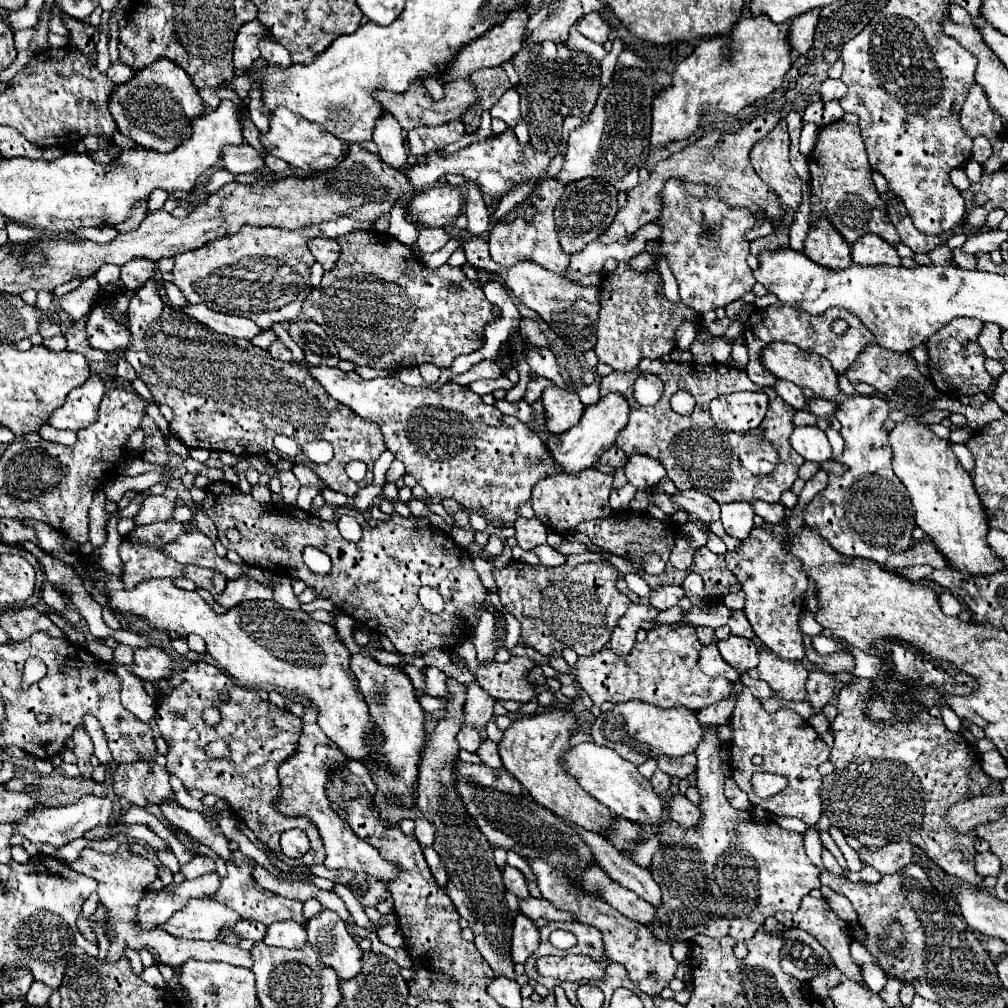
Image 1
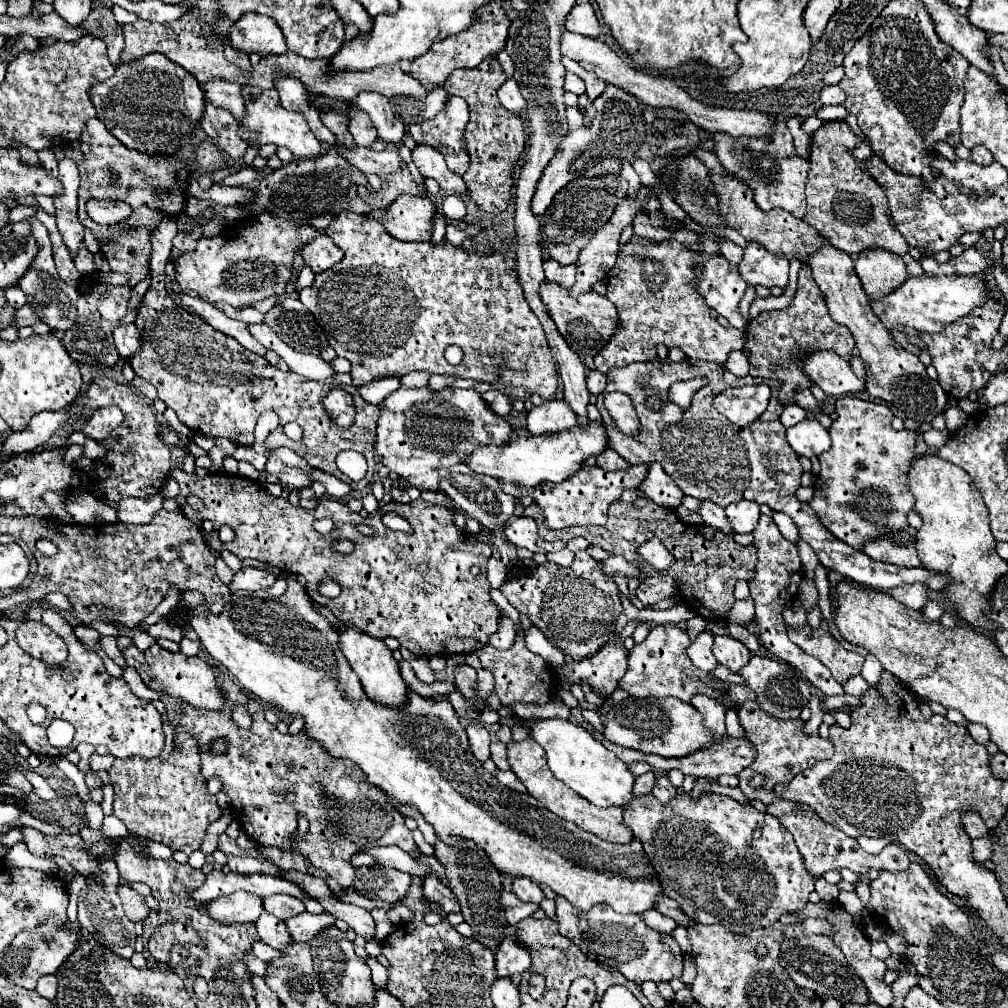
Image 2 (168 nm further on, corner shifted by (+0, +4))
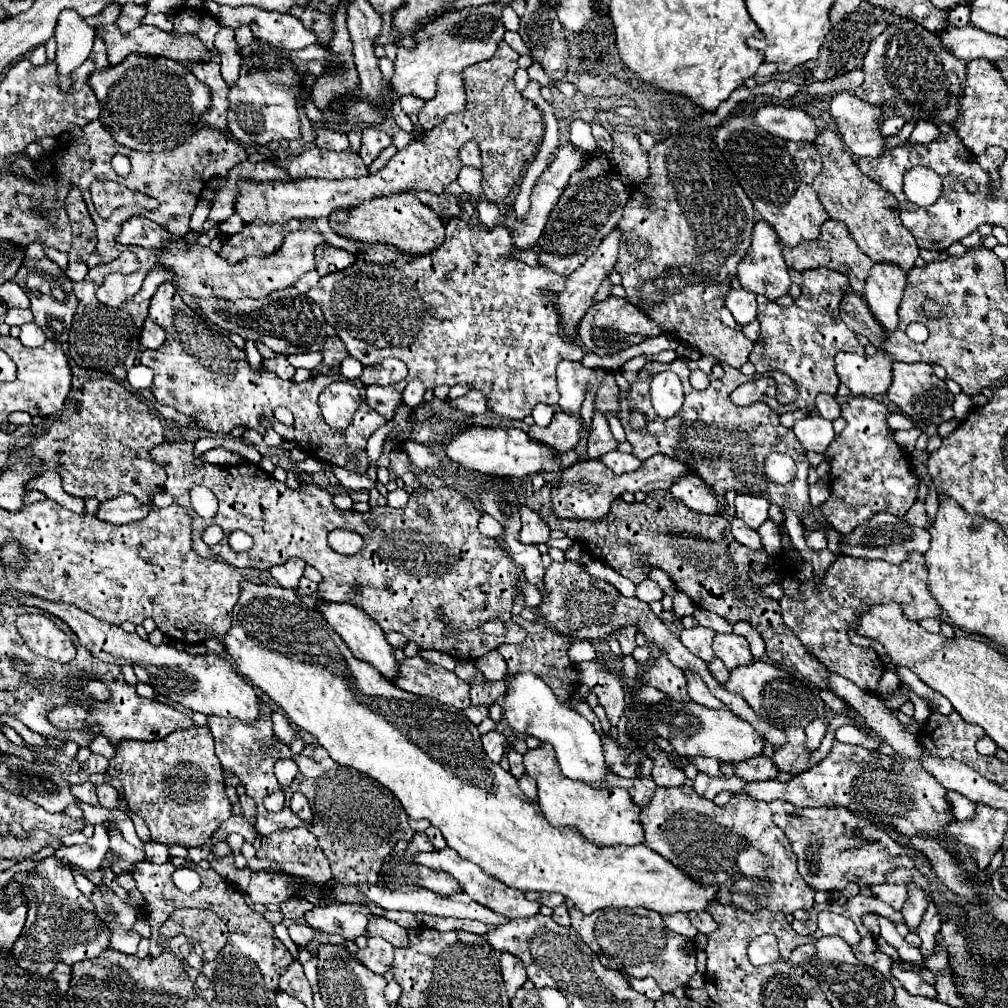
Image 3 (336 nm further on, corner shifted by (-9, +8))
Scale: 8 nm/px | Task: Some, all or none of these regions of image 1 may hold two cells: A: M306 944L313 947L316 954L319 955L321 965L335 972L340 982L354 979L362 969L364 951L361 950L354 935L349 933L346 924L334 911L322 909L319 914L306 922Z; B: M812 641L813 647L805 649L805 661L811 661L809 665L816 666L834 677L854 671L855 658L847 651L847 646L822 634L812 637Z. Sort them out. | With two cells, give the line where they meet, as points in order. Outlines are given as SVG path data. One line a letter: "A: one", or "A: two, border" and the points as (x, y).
A: one
B: two, border (813, 647), (821, 654), (844, 649), (846, 651)

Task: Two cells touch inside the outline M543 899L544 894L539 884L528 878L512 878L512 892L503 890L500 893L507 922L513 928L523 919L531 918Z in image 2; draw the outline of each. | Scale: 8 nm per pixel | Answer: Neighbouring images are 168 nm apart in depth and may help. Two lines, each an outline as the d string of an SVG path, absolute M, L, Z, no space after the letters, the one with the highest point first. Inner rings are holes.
M512 878L512 893L523 902L540 904L544 899L539 884L528 878Z
M503 890L500 893L500 902L503 904L507 922L515 928L523 919L531 918L533 913L537 911L540 904L523 902L512 892Z

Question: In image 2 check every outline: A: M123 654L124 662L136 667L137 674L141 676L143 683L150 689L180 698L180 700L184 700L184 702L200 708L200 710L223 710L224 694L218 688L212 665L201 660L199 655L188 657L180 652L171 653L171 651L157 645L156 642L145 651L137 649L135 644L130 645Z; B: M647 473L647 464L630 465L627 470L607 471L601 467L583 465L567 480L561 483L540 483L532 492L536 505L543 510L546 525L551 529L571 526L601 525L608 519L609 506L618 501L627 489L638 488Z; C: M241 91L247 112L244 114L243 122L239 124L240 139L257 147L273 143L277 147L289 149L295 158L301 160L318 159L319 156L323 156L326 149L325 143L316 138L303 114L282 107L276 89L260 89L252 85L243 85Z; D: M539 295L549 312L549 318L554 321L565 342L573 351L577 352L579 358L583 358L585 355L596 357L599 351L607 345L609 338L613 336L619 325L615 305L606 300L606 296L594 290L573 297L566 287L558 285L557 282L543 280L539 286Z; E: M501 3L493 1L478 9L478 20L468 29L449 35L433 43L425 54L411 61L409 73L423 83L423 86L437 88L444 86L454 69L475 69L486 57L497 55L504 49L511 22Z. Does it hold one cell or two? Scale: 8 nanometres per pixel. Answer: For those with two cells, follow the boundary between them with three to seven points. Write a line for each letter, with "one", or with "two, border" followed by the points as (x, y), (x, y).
A: one
B: one
C: one
D: one
E: one

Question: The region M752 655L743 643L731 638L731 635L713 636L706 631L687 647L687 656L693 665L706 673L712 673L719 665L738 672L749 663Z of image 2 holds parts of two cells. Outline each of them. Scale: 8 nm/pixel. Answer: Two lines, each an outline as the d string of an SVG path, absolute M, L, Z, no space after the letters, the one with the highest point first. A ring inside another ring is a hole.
M703 631L703 633L700 633L699 637L692 640L691 645L687 647L687 656L689 656L693 665L706 673L712 673L712 671L716 670L720 665L715 655L713 655L713 642L714 636L711 633Z
M731 635L714 636L712 650L717 662L733 672L743 669L753 655L747 650L747 647L744 647L743 643L731 638Z

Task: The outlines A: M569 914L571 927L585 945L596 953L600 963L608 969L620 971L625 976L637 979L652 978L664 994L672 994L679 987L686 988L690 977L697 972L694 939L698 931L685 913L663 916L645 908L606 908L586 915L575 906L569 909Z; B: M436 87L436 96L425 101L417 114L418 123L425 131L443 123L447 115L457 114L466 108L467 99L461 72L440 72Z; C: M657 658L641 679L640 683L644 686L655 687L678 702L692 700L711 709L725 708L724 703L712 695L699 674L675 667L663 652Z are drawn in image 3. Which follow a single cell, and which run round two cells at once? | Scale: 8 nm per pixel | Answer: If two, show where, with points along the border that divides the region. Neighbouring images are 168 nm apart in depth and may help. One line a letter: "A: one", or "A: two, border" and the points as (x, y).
A: two, border (663, 916), (663, 922), (671, 930), (684, 934), (693, 940)
B: one
C: two, border (685, 670), (683, 673), (685, 687), (690, 699)

